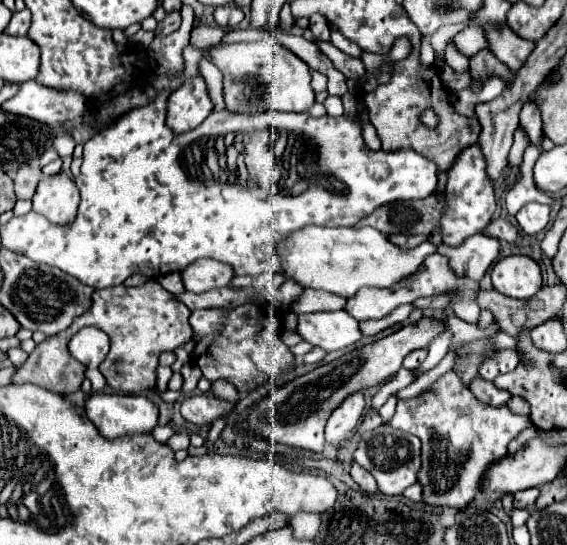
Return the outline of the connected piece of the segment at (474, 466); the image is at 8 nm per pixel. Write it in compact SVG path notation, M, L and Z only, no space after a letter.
M455 371L441 375L429 389L413 399L401 399L387 425L421 439L421 469L417 481L423 487L423 503L433 507L465 509L481 491L489 465L507 455L507 445L531 425L529 417L511 413L507 405L491 407L475 399Z

